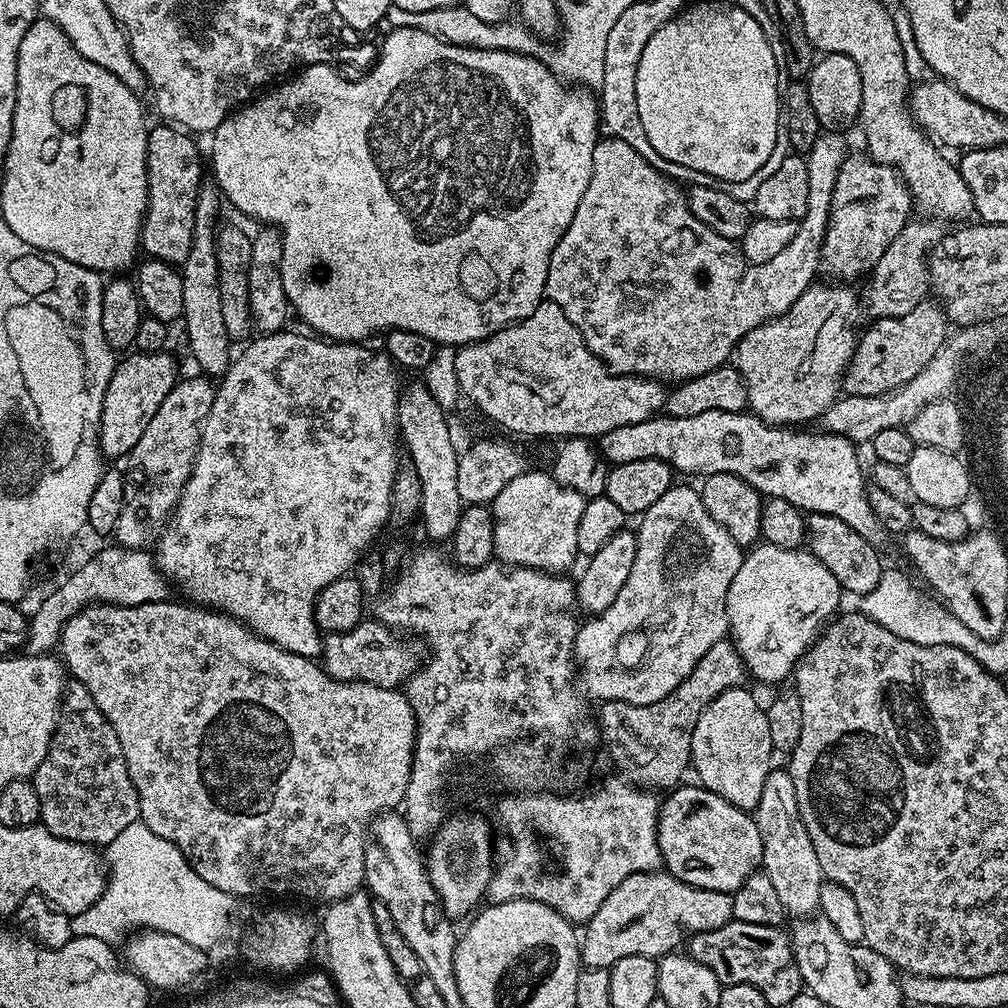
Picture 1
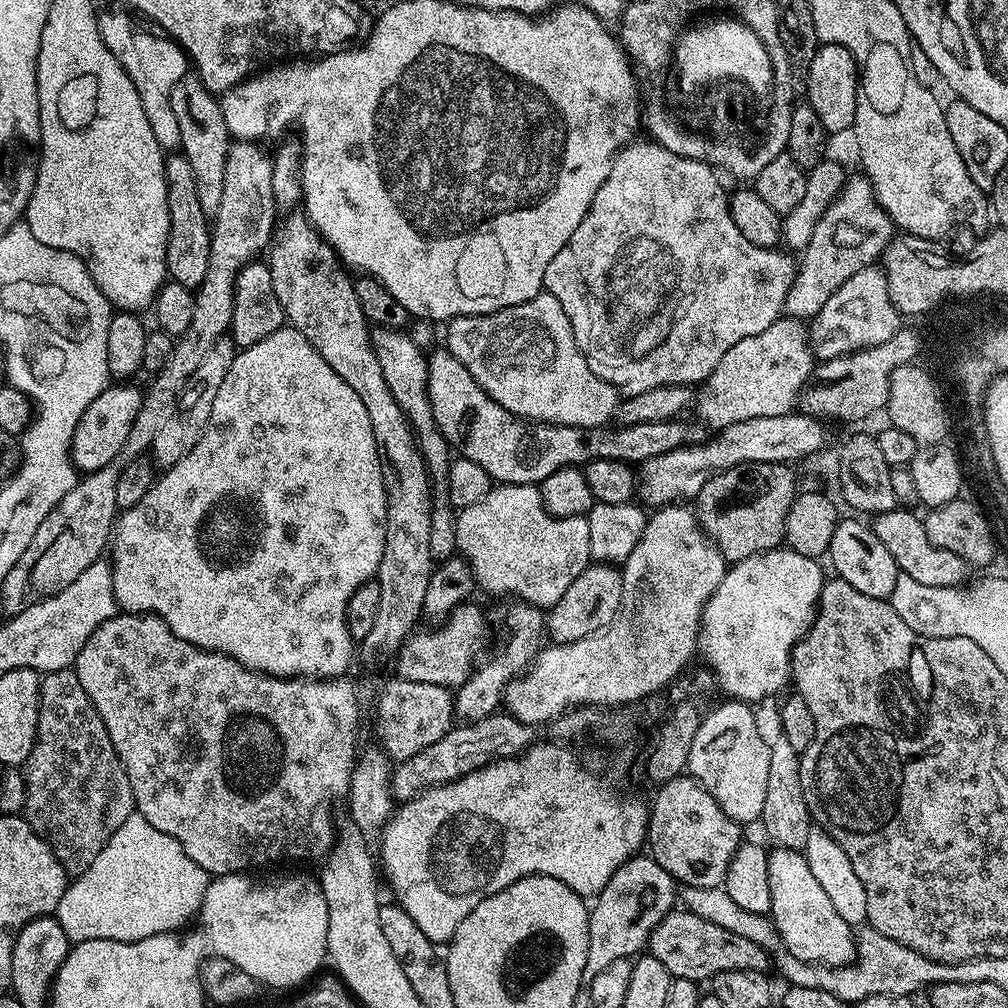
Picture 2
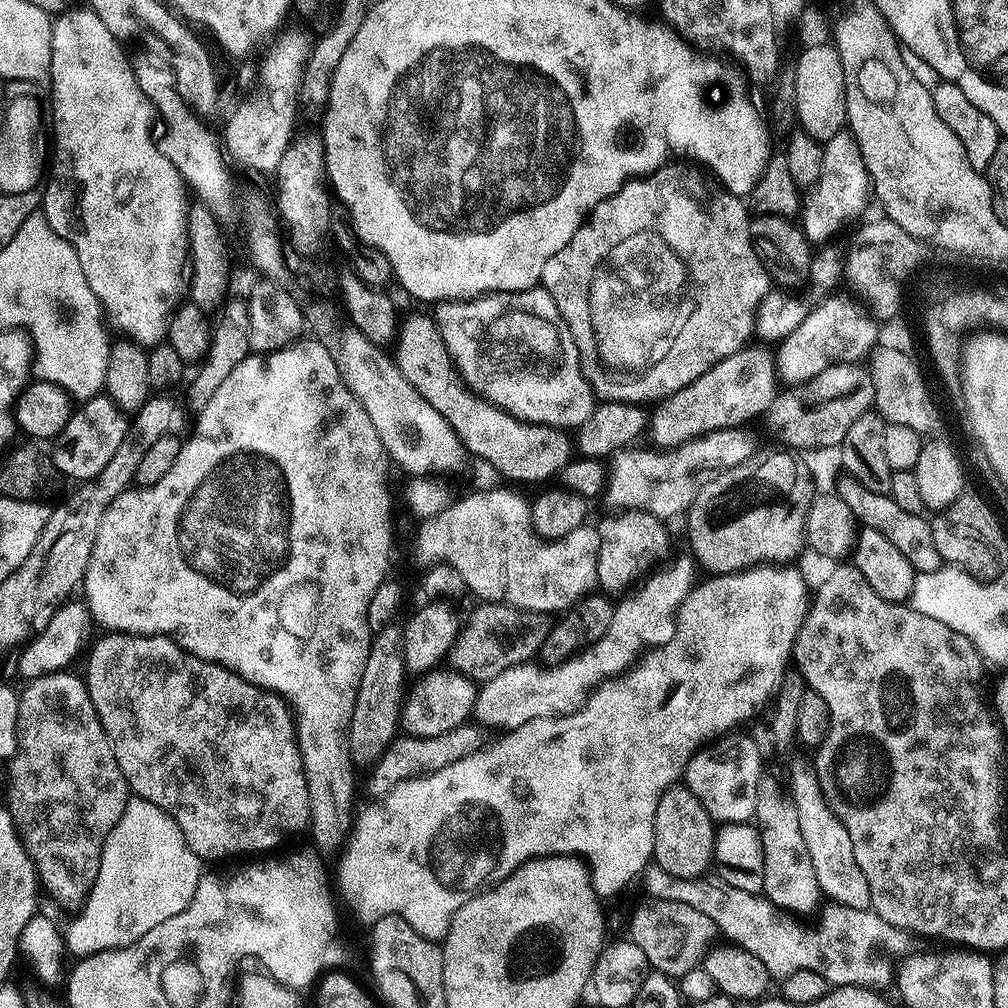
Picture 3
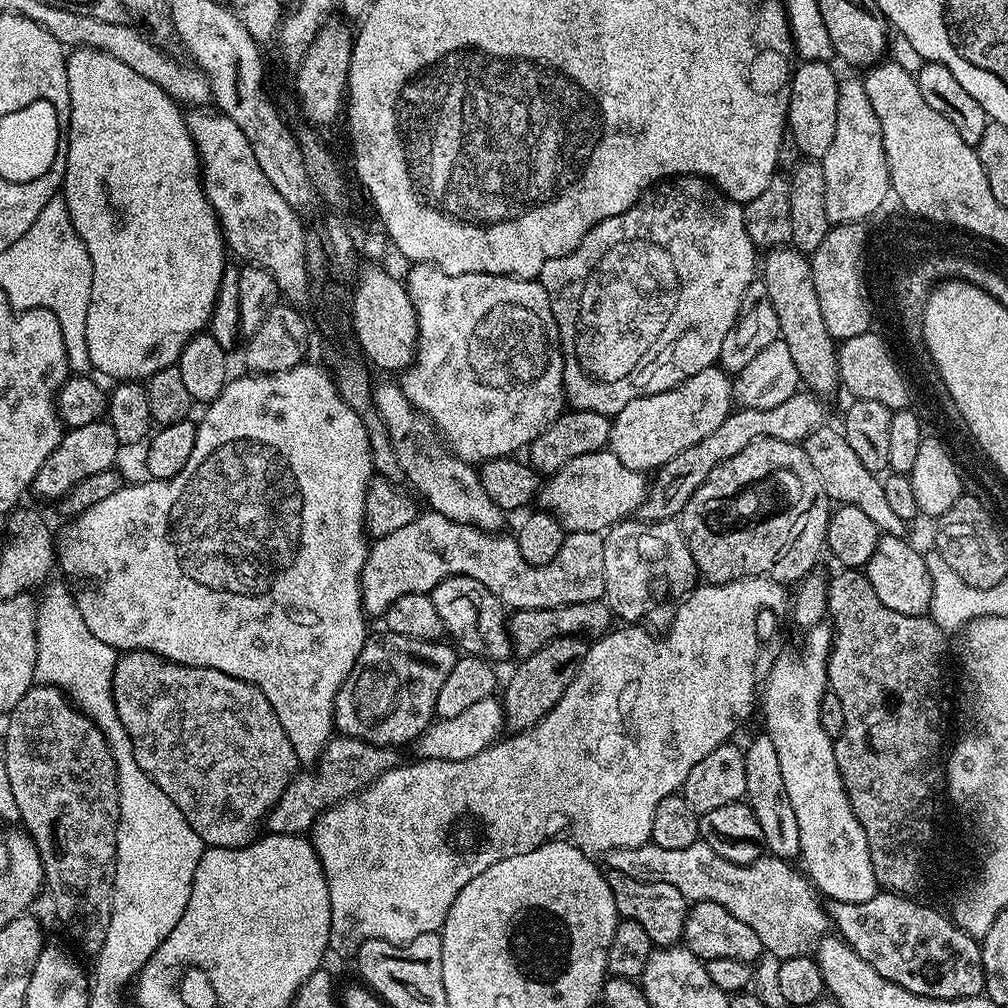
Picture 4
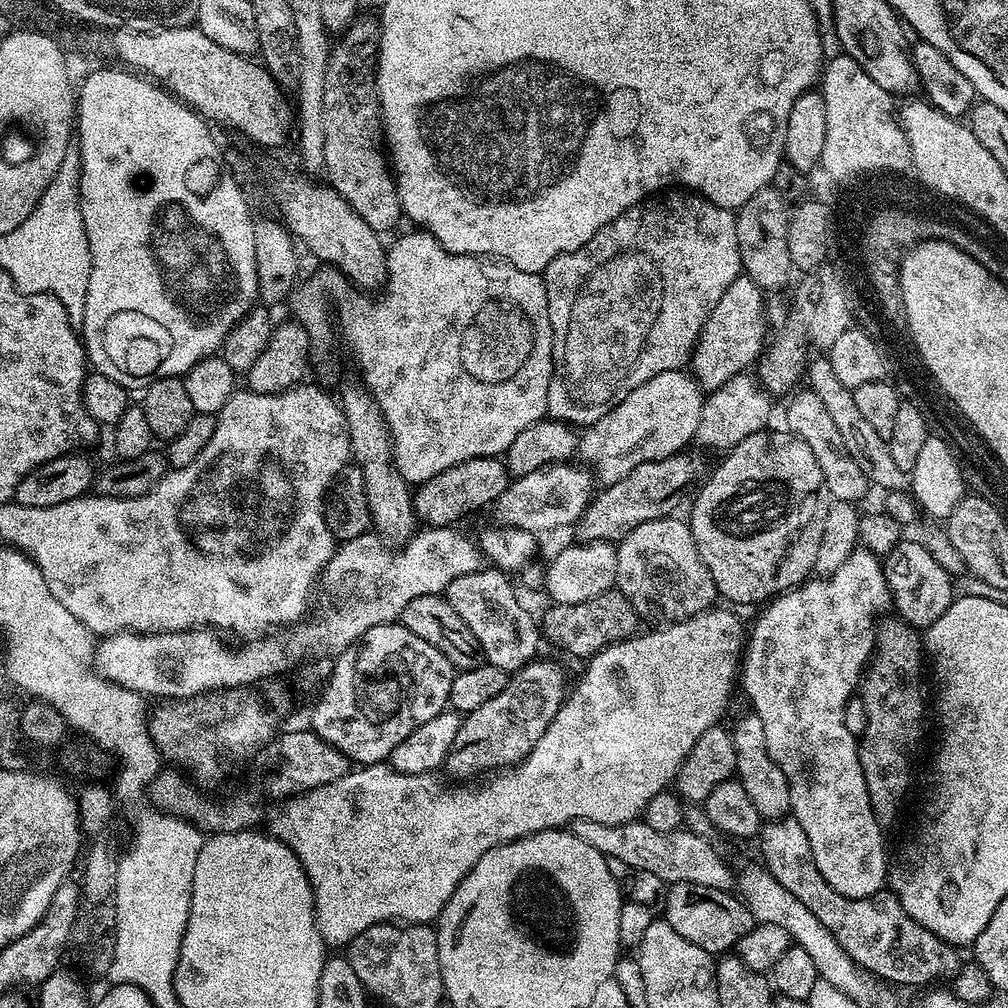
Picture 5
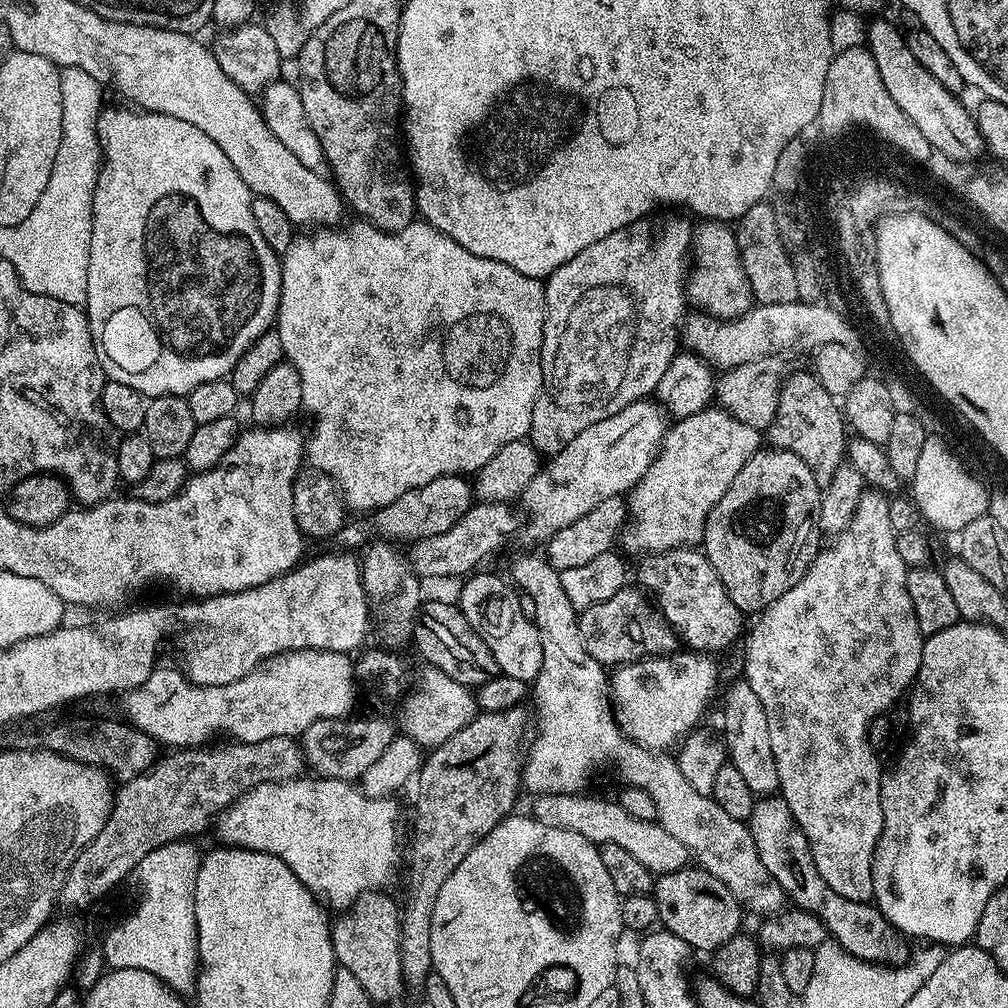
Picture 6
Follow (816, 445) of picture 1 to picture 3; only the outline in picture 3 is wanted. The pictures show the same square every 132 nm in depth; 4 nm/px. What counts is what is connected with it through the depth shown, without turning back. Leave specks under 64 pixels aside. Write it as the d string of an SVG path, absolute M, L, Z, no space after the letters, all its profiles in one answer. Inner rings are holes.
M408 316L399 321L395 333L394 359L402 378L450 422L454 434L473 457L485 460L496 472L508 480L524 484L527 480L544 480L547 476L559 477L560 471L570 459L570 436L567 431L548 428L544 424L526 424L504 412L497 404L481 400L456 371L452 355L446 350L440 327L435 319L428 316Z

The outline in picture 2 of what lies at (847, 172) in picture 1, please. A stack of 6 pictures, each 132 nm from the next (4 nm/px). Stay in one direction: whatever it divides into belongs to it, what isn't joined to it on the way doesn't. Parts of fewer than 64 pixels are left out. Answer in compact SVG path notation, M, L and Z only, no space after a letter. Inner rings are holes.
M863 174L849 175L844 181L844 188L838 194L838 198L828 207L826 214L818 222L818 226L810 238L810 244L804 248L799 257L796 277L786 294L784 312L791 319L801 322L811 321L818 314L818 310L822 310L822 306L826 306L830 294L834 294L834 290L838 290L838 286L842 286L842 282L846 282L846 278L854 278L854 274L858 274L858 270L875 265L881 259L884 248L892 240L893 235L892 219L876 200L872 184L868 181L867 176Z

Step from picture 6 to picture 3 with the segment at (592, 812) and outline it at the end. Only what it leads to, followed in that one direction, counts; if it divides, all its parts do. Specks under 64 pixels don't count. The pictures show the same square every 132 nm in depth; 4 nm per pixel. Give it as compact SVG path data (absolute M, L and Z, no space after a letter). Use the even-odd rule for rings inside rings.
M654 862L649 863L642 873L644 888L651 899L686 902L686 906L702 910L725 941L736 944L742 950L750 950L754 958L760 959L769 977L783 978L794 974L794 970L814 970L814 974L822 974L822 978L826 978L832 986L849 984L884 990L880 988L893 983L898 961L909 953L909 933L890 926L890 922L883 920L871 908L851 908L828 902L819 909L816 925L803 928L795 915L771 904L767 896L738 890L719 878L708 879L678 878L674 874L666 874L666 870Z

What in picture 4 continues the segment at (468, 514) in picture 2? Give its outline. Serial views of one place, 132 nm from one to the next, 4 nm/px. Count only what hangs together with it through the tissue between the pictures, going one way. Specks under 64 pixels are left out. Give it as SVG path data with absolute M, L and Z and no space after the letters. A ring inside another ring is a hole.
M431 510L421 511L410 526L379 537L369 547L360 575L360 600L365 613L369 617L383 617L394 598L415 592L431 593L438 582L451 576L469 576L474 582L482 582L492 596L497 596L501 604L512 610L557 608L603 597L606 565L602 558L604 537L601 533L567 533L562 550L558 550L554 562L546 562L546 566L523 563L515 535L504 535L459 524Z

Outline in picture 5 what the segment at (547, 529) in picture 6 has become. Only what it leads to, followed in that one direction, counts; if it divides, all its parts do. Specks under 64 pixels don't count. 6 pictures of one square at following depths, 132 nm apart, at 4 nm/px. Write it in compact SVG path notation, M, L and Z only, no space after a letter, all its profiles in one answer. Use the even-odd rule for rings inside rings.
M671 368L662 374L654 374L654 378L650 378L642 386L638 386L638 390L630 390L630 394L626 394L624 401L618 406L614 406L614 410L610 410L602 418L595 420L585 431L588 433L585 436L583 433L579 437L579 459L589 460L589 462L584 462L590 465L595 479L601 485L607 486L618 482L626 474L630 474L630 470L634 470L634 466L642 466L651 460L675 456L676 453L685 451L691 445L688 443L696 440L696 431L702 418L705 399L706 392L701 388L700 381L687 371Z

